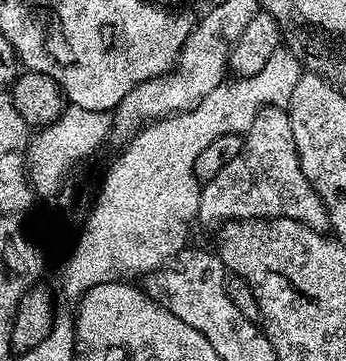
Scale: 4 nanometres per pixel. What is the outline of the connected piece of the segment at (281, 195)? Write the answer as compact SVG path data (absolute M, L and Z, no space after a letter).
M263 106L262 111L249 119L244 135L242 151L231 160L217 176L212 176L201 187L197 221L206 226L221 227L227 222L238 222L241 218L291 218L308 224L313 230L327 231L329 218L322 197L314 191L312 184L300 168L298 153L292 140L289 113L282 106Z

